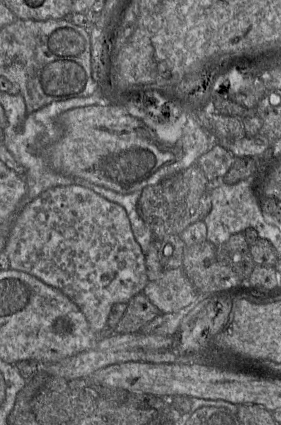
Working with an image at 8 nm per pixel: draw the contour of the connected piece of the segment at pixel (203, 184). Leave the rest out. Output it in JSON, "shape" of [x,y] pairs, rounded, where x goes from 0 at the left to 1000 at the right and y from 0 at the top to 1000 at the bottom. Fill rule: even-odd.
{"shape":[[[701,381],[562,433],[516,440],[498,456],[488,494],[537,539],[555,567],[598,553],[641,553],[673,529],[715,518],[712,466],[737,449],[737,419]]]}

